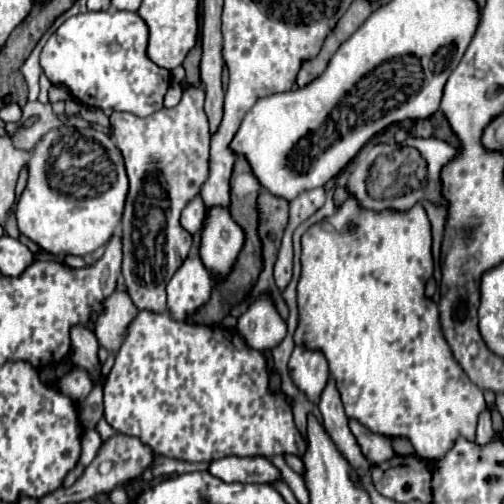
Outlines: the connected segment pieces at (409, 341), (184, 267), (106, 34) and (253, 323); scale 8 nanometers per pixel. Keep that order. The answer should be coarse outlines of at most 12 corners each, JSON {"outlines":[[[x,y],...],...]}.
{"outlines":[[[339,206],[302,236],[293,340],[423,460],[487,410],[443,338],[431,224]],[[197,254],[167,284],[167,310],[187,320],[209,302],[213,280]],[[135,12],[65,20],[41,50],[83,106],[149,116],[171,72]],[[269,296],[239,318],[239,334],[255,350],[273,350],[285,322]]]}

